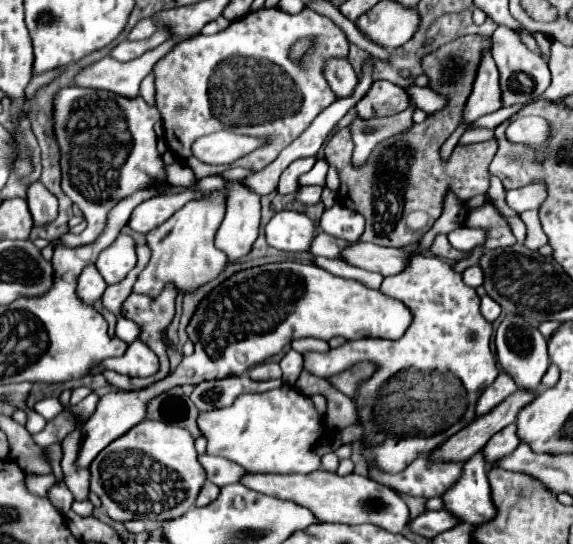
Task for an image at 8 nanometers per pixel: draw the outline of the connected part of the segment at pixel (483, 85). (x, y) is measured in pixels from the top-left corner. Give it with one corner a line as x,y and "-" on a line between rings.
490,50
482,52
482,60
476,72
472,94
464,108
464,120
474,122
484,114
490,114
502,106
500,96
500,74

